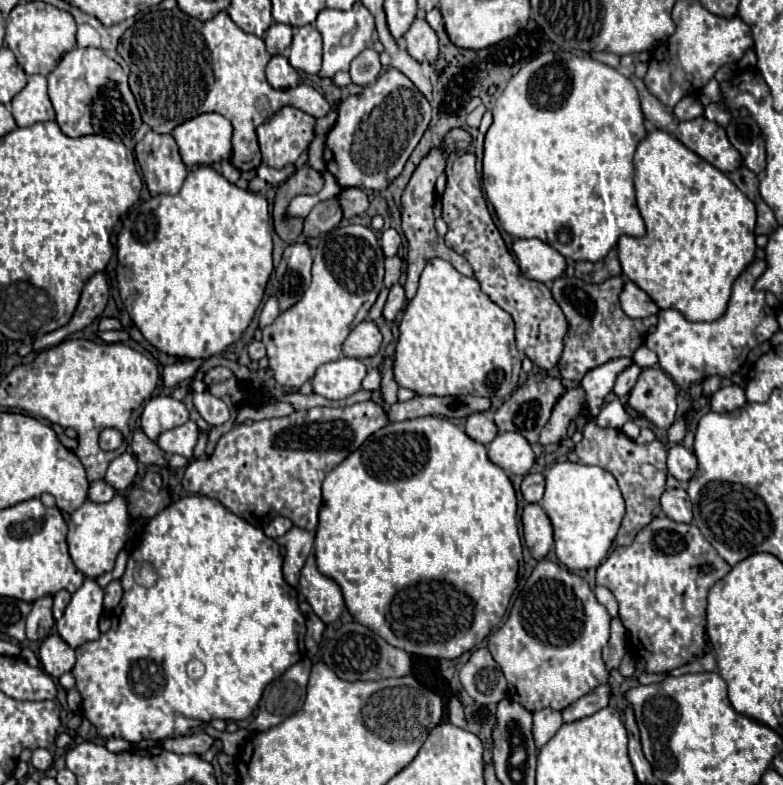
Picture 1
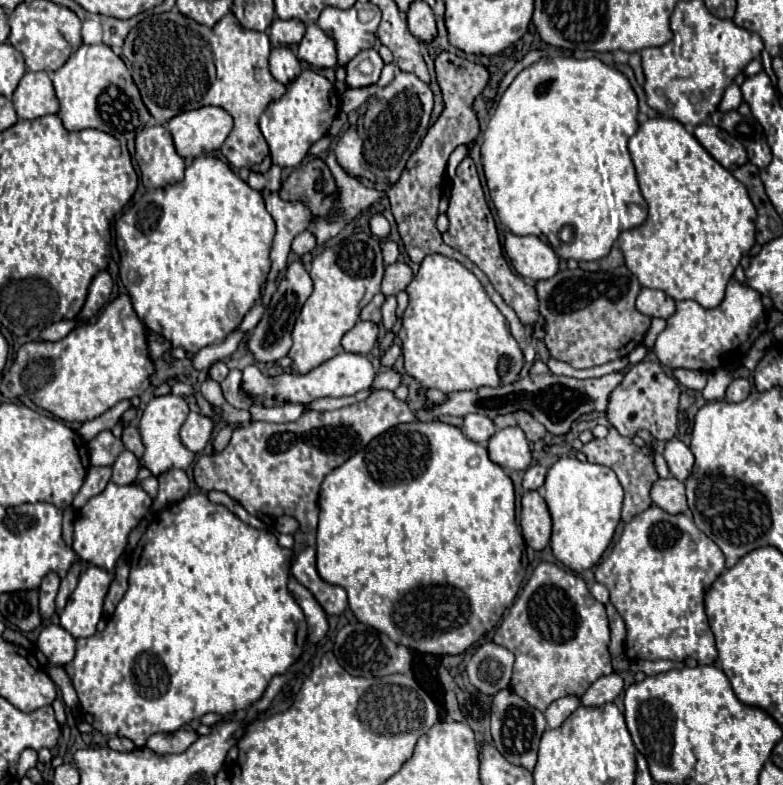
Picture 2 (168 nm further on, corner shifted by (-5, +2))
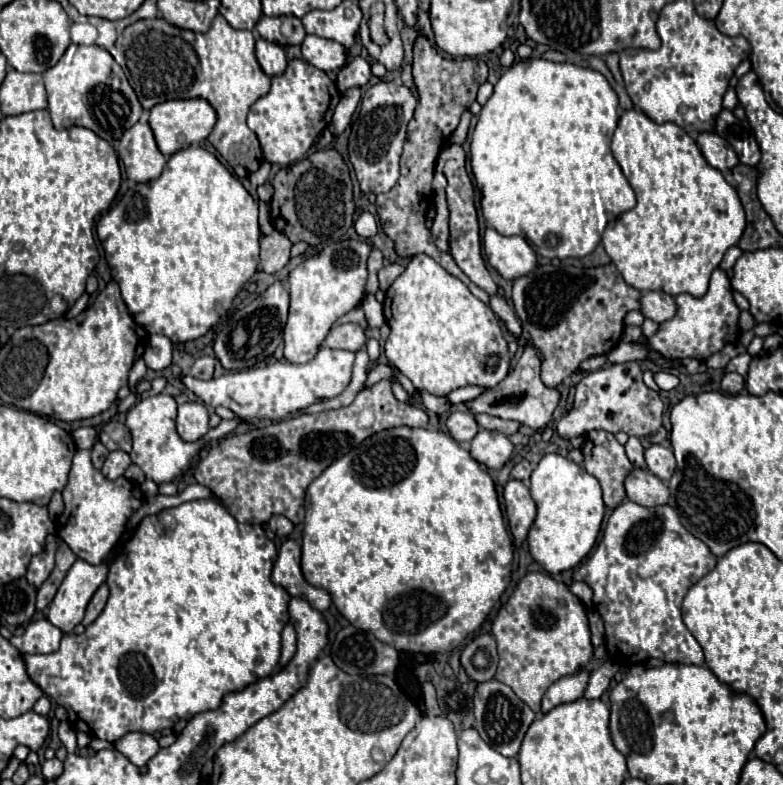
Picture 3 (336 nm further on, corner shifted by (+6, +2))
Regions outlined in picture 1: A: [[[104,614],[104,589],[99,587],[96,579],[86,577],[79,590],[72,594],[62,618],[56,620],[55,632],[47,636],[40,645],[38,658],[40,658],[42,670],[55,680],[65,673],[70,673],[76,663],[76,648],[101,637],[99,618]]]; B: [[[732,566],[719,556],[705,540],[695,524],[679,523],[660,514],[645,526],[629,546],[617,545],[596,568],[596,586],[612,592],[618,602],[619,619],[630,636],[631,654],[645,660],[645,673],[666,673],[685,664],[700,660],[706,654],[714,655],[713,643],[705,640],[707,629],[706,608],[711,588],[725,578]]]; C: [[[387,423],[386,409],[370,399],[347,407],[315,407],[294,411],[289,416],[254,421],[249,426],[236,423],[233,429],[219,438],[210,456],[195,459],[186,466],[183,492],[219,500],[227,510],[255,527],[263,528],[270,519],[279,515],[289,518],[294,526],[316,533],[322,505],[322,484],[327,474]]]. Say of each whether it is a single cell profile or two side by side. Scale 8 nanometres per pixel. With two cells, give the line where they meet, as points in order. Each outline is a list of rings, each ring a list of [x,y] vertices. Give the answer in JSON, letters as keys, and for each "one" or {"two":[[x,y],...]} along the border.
{"A":{"two":[[55,632],[65,641],[75,649]]},"B":"one","C":"one"}

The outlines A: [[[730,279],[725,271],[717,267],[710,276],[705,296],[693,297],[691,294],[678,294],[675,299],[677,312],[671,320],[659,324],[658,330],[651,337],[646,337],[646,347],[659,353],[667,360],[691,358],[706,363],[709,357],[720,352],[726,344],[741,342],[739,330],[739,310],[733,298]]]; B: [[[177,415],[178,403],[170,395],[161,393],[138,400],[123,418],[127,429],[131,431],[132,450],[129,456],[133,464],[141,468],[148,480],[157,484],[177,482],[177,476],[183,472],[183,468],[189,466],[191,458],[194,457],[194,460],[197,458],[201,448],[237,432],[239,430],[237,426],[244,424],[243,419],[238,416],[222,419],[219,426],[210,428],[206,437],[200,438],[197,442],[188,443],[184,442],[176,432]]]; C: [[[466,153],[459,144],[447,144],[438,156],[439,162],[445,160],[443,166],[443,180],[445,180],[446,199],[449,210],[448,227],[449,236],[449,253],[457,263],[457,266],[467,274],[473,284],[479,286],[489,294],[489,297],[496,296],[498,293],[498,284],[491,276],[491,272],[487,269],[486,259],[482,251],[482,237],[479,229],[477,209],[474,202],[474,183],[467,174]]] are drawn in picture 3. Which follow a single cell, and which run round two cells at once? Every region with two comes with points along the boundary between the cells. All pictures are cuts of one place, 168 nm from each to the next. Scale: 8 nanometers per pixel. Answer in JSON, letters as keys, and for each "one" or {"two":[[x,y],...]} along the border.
{"A":"one","B":"one","C":"one"}

